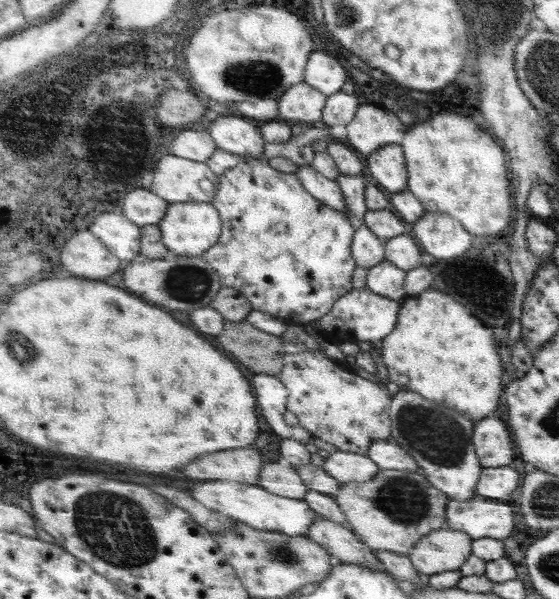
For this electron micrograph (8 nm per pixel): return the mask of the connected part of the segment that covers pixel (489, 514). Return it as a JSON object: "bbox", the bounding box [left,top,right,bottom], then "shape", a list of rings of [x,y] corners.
{"bbox":[445,495,513,541],"shape":[[[475,495],[467,503],[455,503],[449,501],[445,507],[445,521],[447,527],[459,533],[465,533],[467,537],[481,539],[497,539],[503,541],[513,531],[513,519],[511,519],[511,507],[507,503],[483,499]]]}

